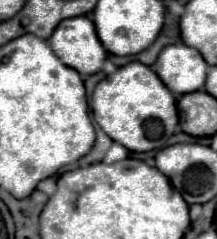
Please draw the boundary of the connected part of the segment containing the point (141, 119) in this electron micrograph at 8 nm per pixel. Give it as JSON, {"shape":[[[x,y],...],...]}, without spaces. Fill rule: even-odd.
{"shape":[[[130,62],[98,82],[92,94],[92,114],[110,138],[126,146],[130,152],[164,148],[178,126],[176,98],[154,74],[154,70],[140,62]]]}

